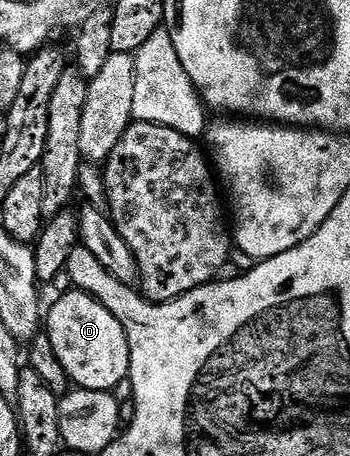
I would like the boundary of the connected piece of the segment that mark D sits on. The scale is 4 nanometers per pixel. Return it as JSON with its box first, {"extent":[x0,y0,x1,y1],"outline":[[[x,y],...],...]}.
{"extent":[46,290,130,392],"outline":[[[68,290],[61,300],[52,304],[52,309],[46,312],[46,339],[48,345],[54,350],[58,362],[62,362],[62,370],[66,370],[69,381],[77,388],[98,390],[99,392],[112,392],[120,383],[128,380],[128,367],[130,366],[130,346],[124,333],[122,322],[108,309],[103,300],[96,300],[79,290]]]}

